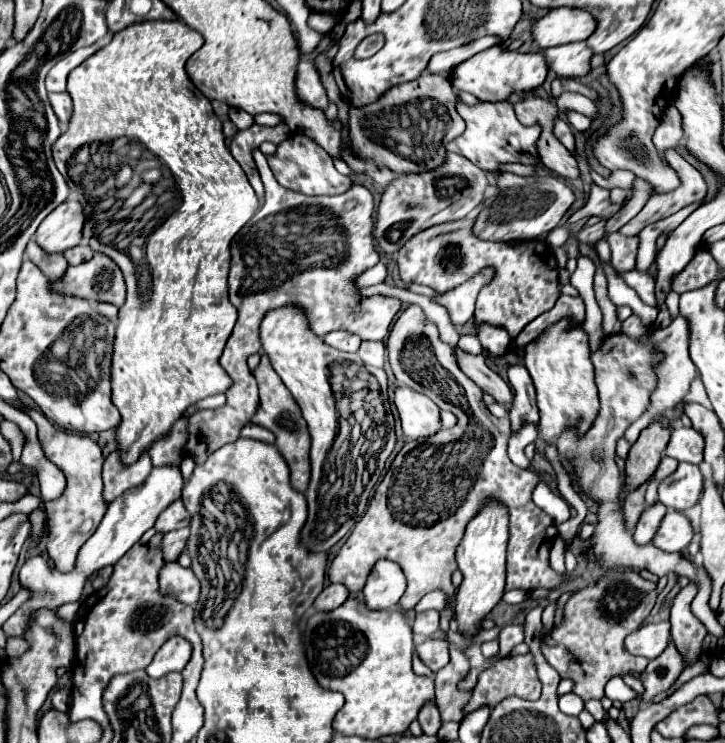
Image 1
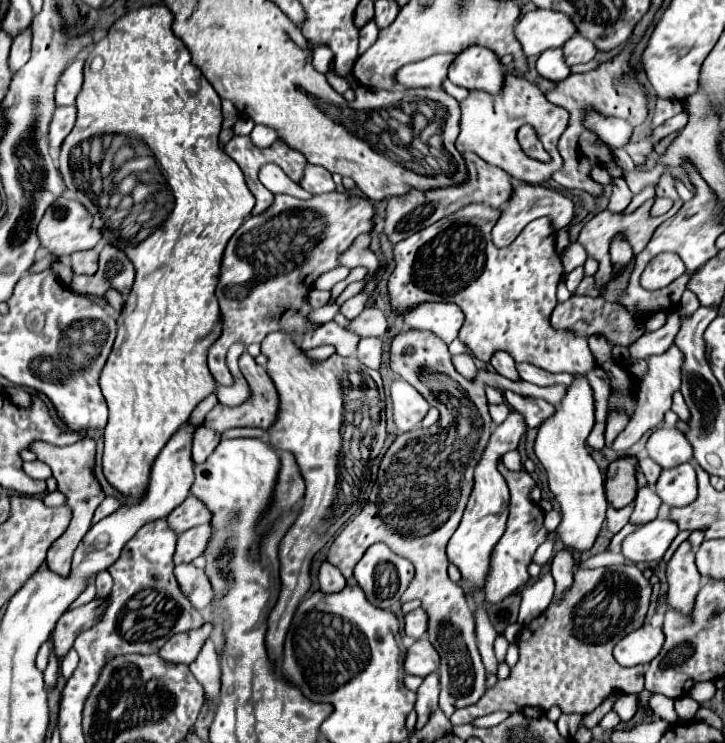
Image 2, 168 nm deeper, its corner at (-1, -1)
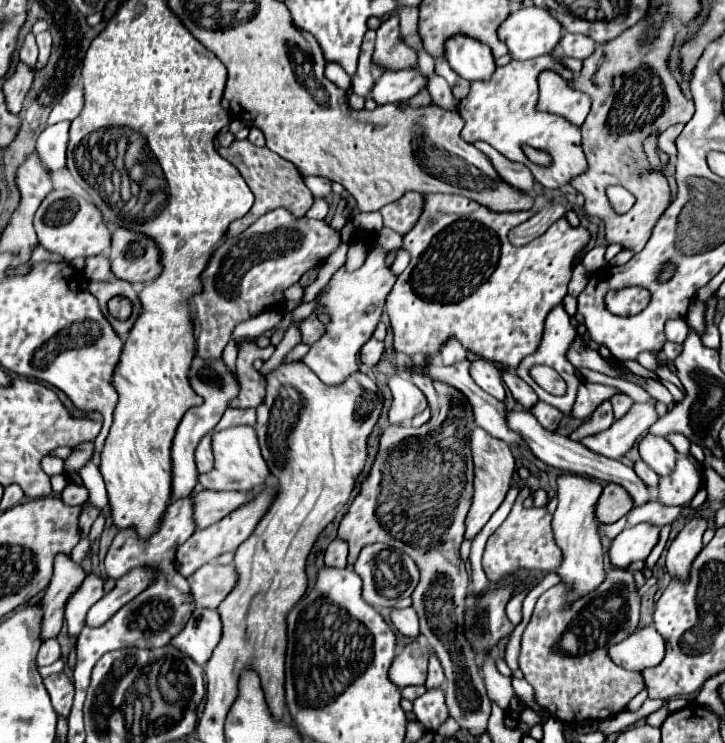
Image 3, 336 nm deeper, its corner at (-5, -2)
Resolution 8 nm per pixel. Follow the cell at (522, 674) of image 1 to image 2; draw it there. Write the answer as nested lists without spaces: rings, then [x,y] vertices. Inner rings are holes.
[[[635,564],[603,566],[603,568],[591,568],[591,570],[575,568],[573,584],[569,590],[563,592],[561,602],[551,602],[545,608],[545,612],[541,612],[537,618],[529,622],[529,626],[523,626],[517,640],[519,662],[511,668],[511,676],[507,680],[497,680],[493,688],[487,688],[485,696],[477,704],[453,712],[451,724],[453,726],[469,724],[479,716],[487,716],[497,710],[515,712],[527,706],[533,706],[539,710],[549,710],[553,706],[559,706],[563,714],[589,714],[613,692],[639,694],[643,690],[645,666],[633,666],[633,668],[619,666],[613,658],[613,648],[621,638],[625,638],[627,634],[643,626],[643,618],[649,608],[649,596],[651,596],[651,584]]]

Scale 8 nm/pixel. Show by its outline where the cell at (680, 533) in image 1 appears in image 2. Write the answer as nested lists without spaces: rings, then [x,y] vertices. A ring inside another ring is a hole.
[[[655,518],[649,524],[637,526],[637,530],[623,540],[621,554],[635,564],[659,560],[663,558],[665,550],[669,548],[677,534],[679,534],[677,524],[673,524],[671,520]]]

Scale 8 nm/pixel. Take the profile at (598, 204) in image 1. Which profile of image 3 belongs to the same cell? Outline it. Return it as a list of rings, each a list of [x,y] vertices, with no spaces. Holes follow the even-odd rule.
[[[609,187],[607,197],[609,197],[615,213],[627,213],[635,203],[635,197],[625,187]]]

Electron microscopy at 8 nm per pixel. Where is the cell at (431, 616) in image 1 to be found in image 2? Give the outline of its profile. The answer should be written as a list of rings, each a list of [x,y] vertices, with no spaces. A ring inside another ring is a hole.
[[[421,608],[405,614],[405,634],[411,638],[421,638],[427,632],[427,616],[425,610],[421,612]]]

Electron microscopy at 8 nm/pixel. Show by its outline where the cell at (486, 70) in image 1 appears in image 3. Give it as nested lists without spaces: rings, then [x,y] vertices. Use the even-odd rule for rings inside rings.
[[[451,37],[445,45],[445,57],[451,69],[467,81],[487,81],[495,71],[491,49],[471,37]]]

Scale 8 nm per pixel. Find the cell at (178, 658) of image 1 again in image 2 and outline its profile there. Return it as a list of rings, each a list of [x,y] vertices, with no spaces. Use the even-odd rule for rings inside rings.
[[[205,622],[201,628],[181,632],[169,638],[169,642],[159,650],[159,656],[167,662],[177,662],[177,664],[191,664],[197,654],[201,652],[205,640],[211,636],[211,622]]]

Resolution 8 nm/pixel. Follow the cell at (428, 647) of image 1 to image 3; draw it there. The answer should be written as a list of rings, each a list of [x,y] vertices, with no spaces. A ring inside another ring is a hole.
[[[413,641],[409,643],[403,653],[399,653],[389,669],[389,677],[397,683],[397,687],[407,685],[423,685],[427,677],[427,665],[429,665],[429,647],[425,641]]]

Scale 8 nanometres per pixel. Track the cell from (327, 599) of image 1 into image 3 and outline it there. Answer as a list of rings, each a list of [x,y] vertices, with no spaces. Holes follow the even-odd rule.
[[[331,541],[331,545],[325,551],[325,567],[337,567],[345,569],[347,567],[347,545],[345,541]]]

